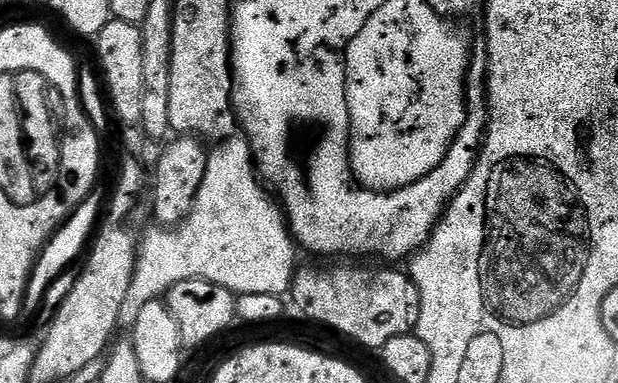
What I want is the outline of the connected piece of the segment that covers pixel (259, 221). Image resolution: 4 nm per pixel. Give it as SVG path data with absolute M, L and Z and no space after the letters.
M243 135L228 137L209 152L206 175L202 179L202 187L198 187L198 195L188 218L181 225L156 227L153 230L142 241L142 252L136 258L132 286L130 291L126 291L126 299L122 299L121 310L118 311L118 327L121 330L130 331L146 303L161 300L168 290L184 280L209 281L235 295L272 295L283 298L291 290L292 279L298 268L298 249L283 208L258 176L252 142Z

